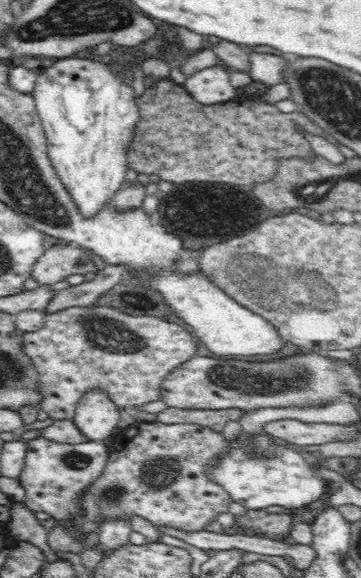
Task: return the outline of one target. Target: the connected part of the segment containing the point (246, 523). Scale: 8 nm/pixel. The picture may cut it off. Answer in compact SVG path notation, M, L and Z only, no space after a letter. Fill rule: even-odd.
M246 509L246 513L241 517L235 517L236 523L232 527L223 527L224 534L244 534L260 536L276 540L278 543L286 541L291 537L293 517L285 513L268 513L265 510ZM250 530L251 533L245 533Z

